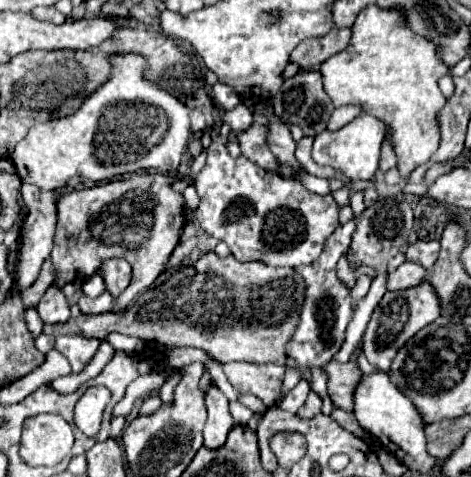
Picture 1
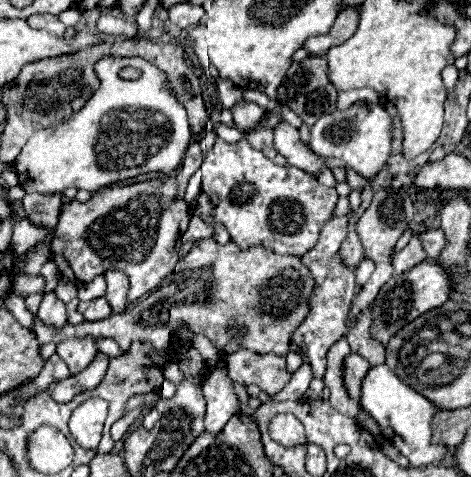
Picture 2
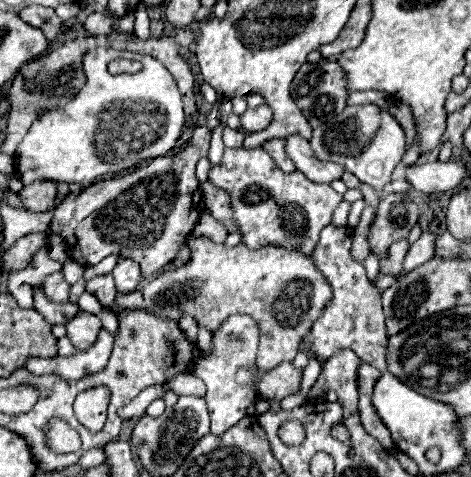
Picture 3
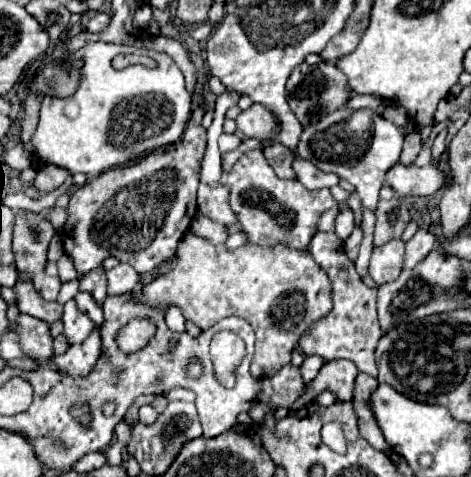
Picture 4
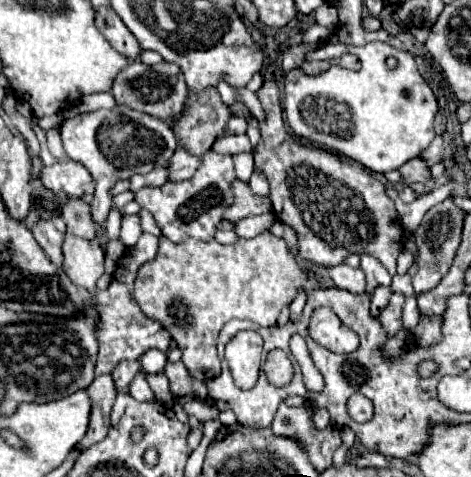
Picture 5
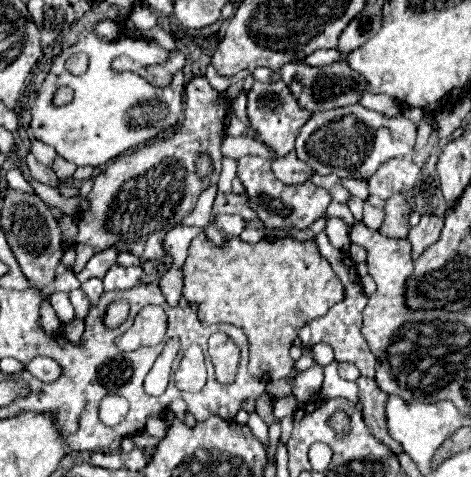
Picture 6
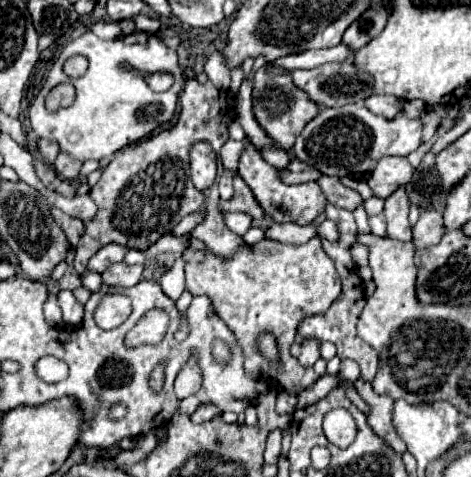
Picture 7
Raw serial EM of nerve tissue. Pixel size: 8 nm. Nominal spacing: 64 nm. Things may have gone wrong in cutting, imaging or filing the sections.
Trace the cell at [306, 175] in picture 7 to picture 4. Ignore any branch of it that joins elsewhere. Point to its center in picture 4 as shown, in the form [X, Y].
[278, 157]

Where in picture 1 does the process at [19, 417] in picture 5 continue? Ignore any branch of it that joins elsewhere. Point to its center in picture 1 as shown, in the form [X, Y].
[381, 409]

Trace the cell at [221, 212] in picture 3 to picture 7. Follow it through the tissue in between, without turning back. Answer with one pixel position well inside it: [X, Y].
[243, 201]

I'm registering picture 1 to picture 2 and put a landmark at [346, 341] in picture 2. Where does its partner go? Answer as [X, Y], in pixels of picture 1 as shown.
[345, 351]

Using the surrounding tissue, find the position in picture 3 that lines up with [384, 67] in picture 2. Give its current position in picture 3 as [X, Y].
[390, 72]

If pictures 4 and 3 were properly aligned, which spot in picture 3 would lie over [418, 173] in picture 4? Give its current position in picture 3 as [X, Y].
[425, 168]

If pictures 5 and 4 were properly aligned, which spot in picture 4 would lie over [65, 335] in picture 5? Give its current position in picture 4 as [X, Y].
[405, 335]

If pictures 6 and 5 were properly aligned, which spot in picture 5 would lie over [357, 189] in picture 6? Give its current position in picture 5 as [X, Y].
[113, 189]

